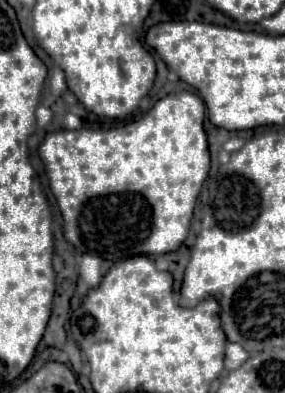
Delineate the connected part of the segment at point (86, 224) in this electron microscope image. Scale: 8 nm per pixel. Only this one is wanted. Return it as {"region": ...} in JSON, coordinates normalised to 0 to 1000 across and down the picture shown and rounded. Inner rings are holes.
{"region":[[[642,232],[621,247],[551,257],[544,272],[495,303],[404,328],[172,338],[137,374],[137,399],[158,415],[179,486],[221,542],[228,608],[277,639],[382,664],[614,639],[663,598],[684,511],[740,425],[712,298],[719,262],[705,247]]]}

